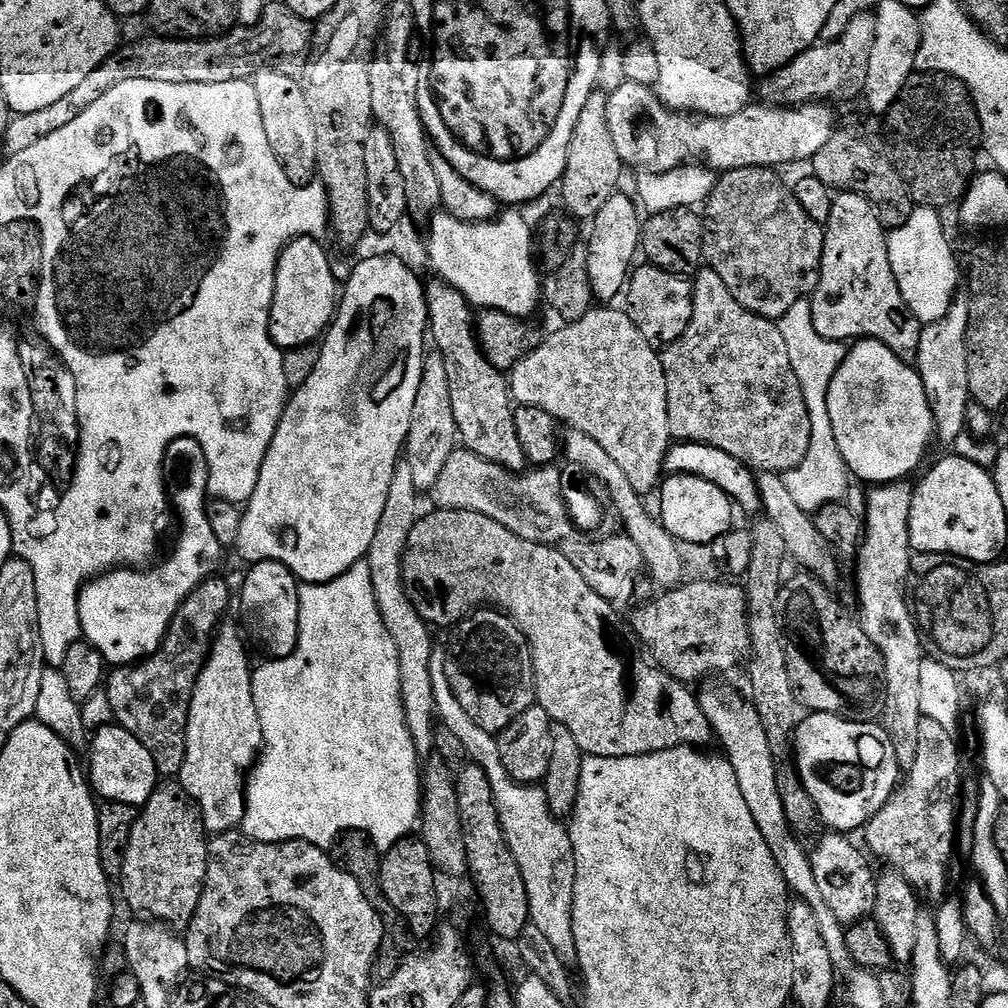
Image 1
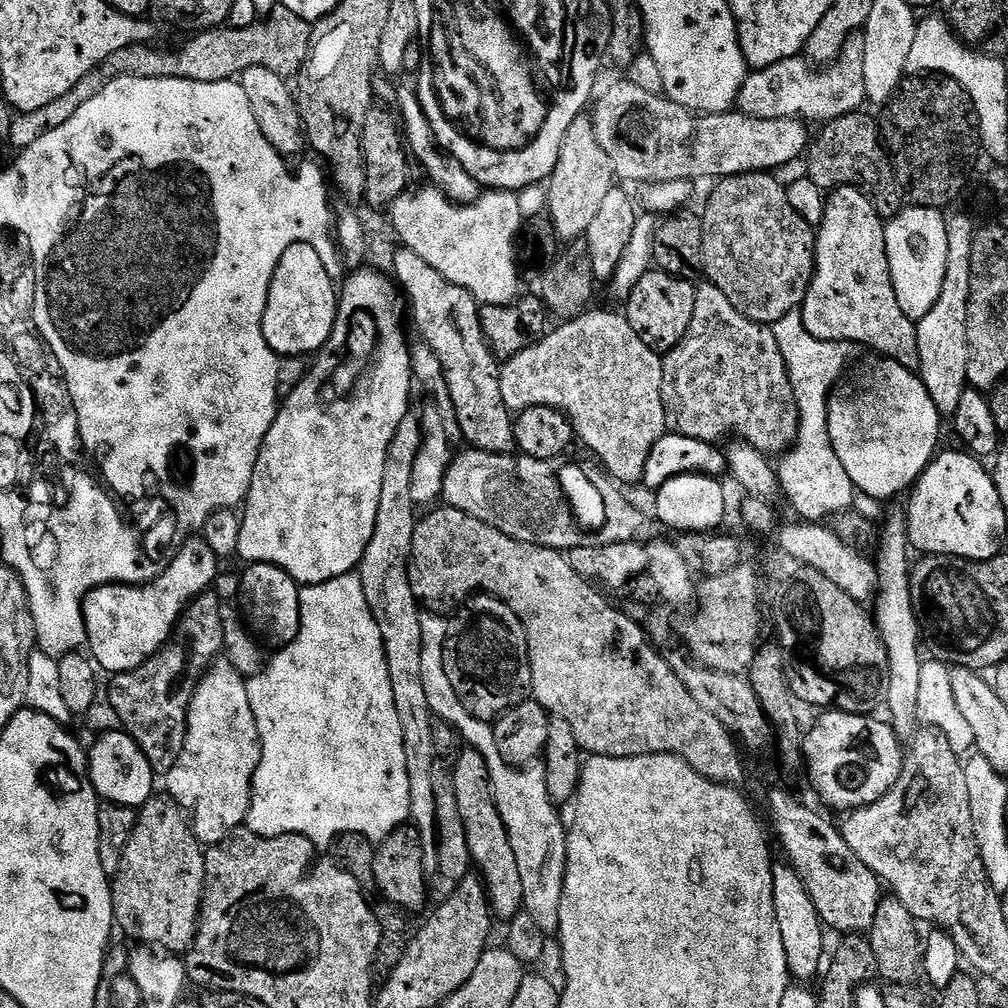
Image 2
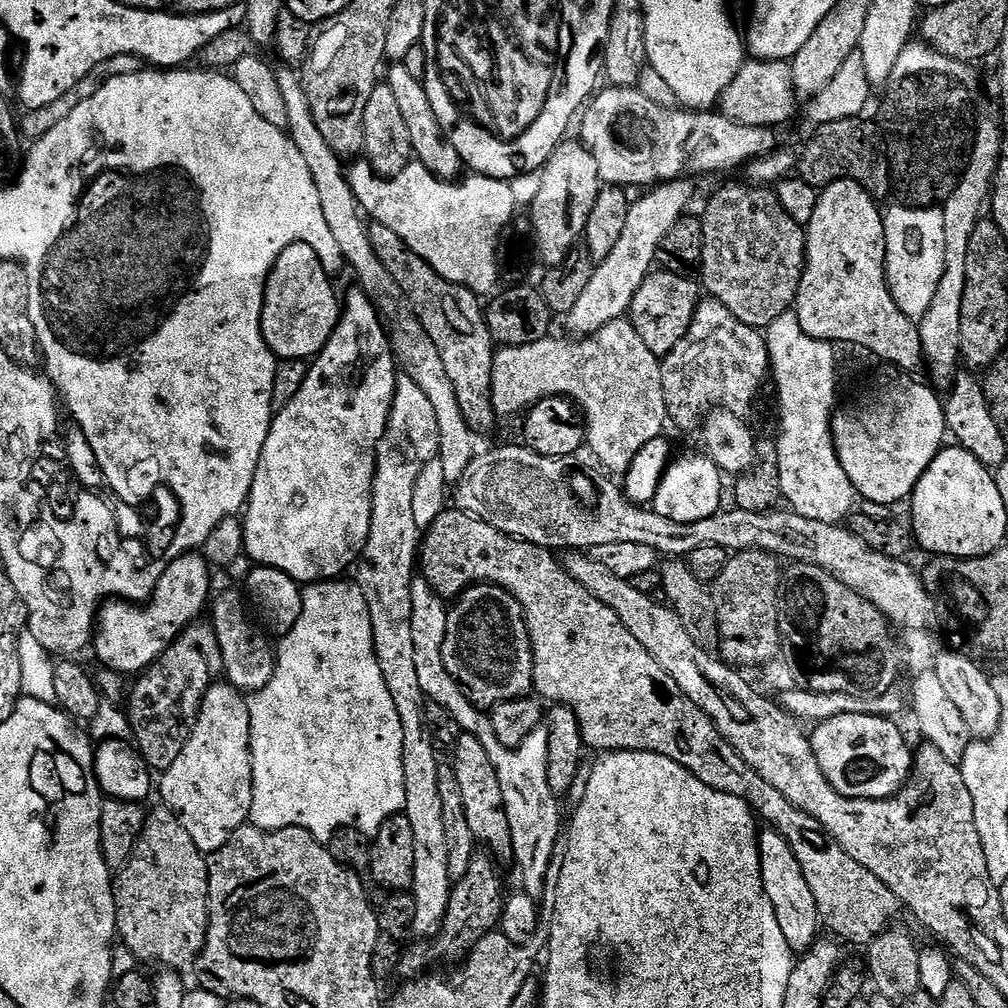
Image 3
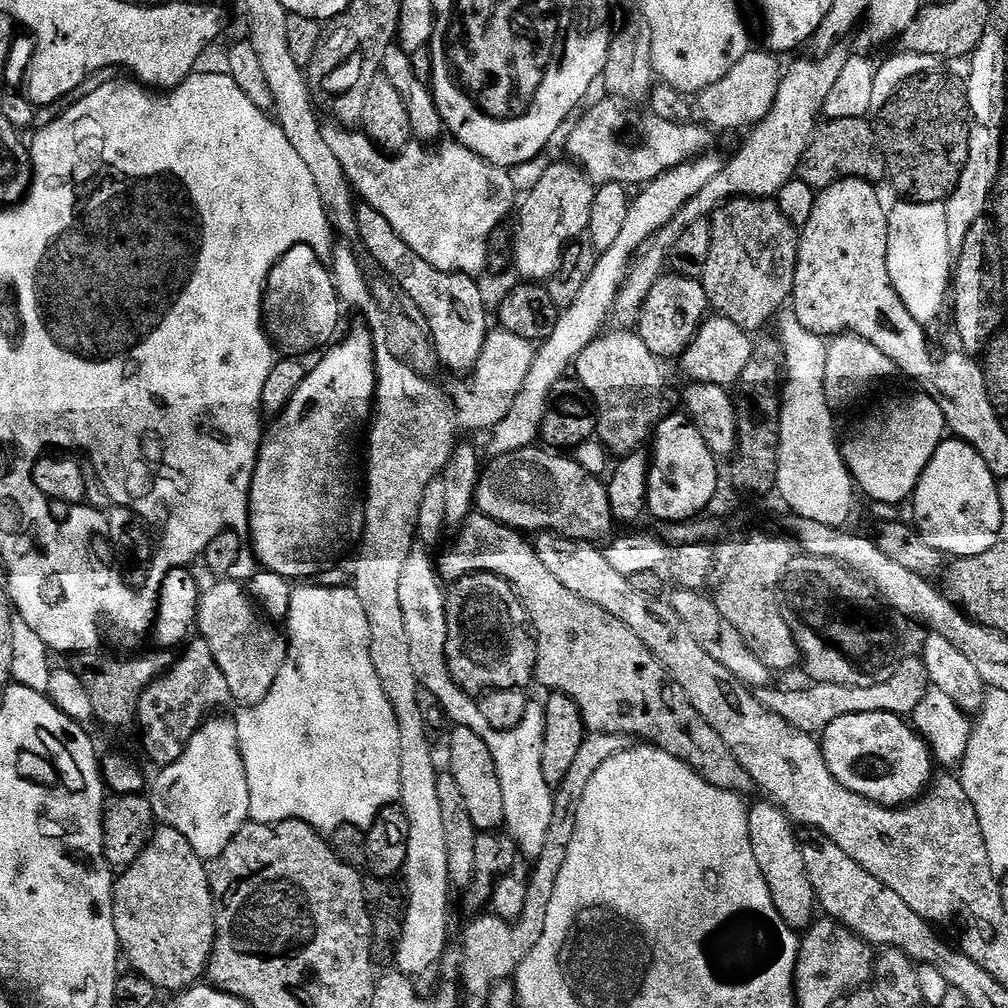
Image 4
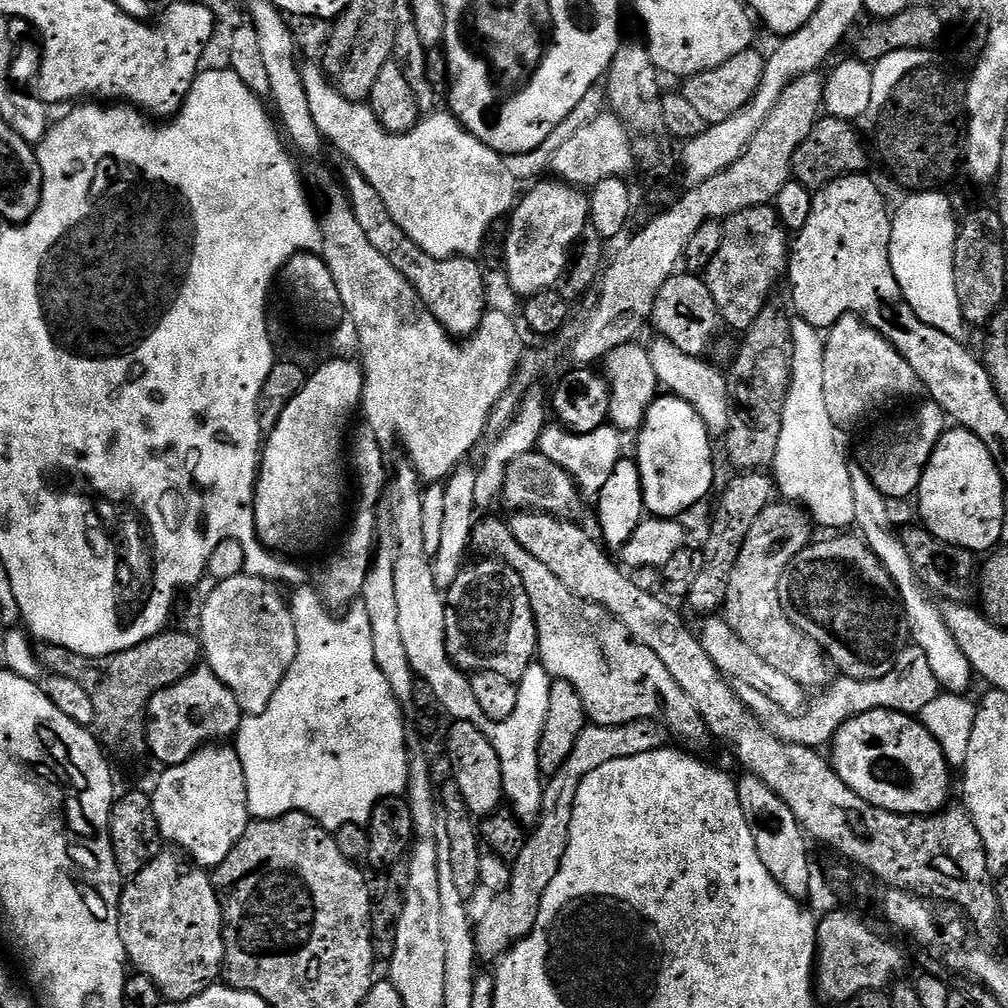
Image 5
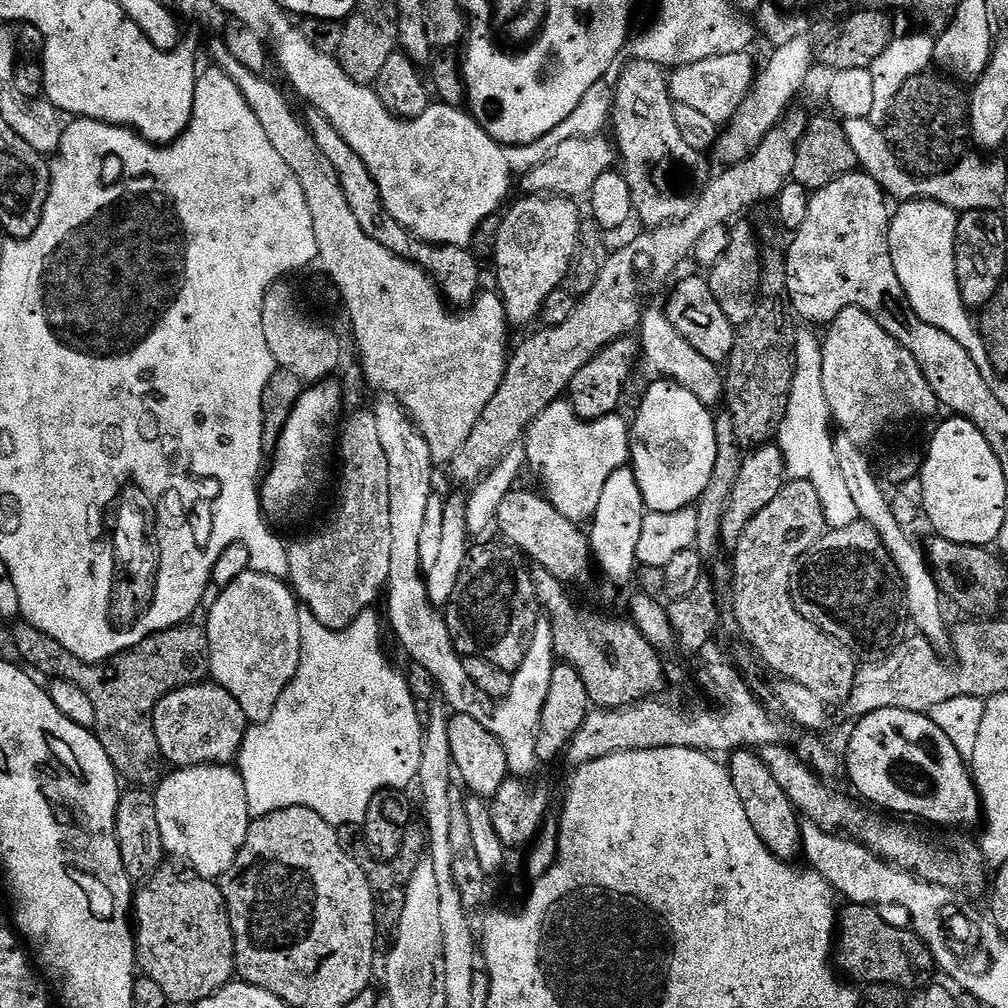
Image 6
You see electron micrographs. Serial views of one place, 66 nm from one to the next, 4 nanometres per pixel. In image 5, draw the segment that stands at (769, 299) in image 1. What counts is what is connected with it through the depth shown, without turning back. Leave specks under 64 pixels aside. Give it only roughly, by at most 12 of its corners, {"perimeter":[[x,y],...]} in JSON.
{"perimeter":[[771,205],[723,221],[704,281],[745,332],[785,279],[790,236]]}

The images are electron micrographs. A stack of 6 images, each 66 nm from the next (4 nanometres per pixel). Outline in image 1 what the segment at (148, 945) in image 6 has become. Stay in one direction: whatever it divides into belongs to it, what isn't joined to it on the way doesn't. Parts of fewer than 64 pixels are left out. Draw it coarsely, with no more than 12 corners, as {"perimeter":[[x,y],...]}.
{"perimeter":[[164,782],[122,848],[120,892],[173,926],[198,906],[199,815]]}

